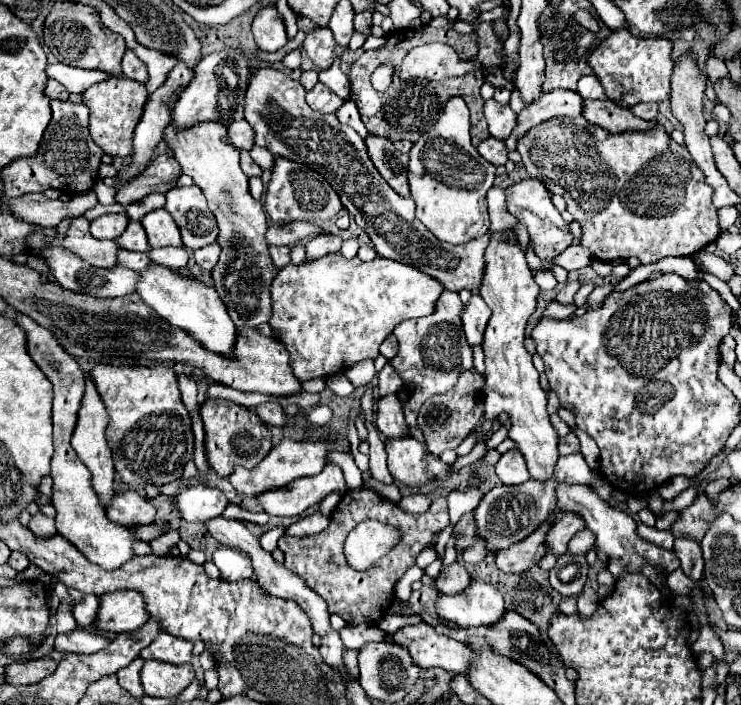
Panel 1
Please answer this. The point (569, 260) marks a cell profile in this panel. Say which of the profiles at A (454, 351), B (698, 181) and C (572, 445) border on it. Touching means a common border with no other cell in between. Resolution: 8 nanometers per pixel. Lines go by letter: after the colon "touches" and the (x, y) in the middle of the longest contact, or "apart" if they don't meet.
A: apart
B: touches (588, 249)
C: apart

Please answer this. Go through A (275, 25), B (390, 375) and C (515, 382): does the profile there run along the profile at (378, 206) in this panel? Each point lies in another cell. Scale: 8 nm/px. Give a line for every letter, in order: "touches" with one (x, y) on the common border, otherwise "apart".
A: apart
B: apart
C: touches (484, 260)

